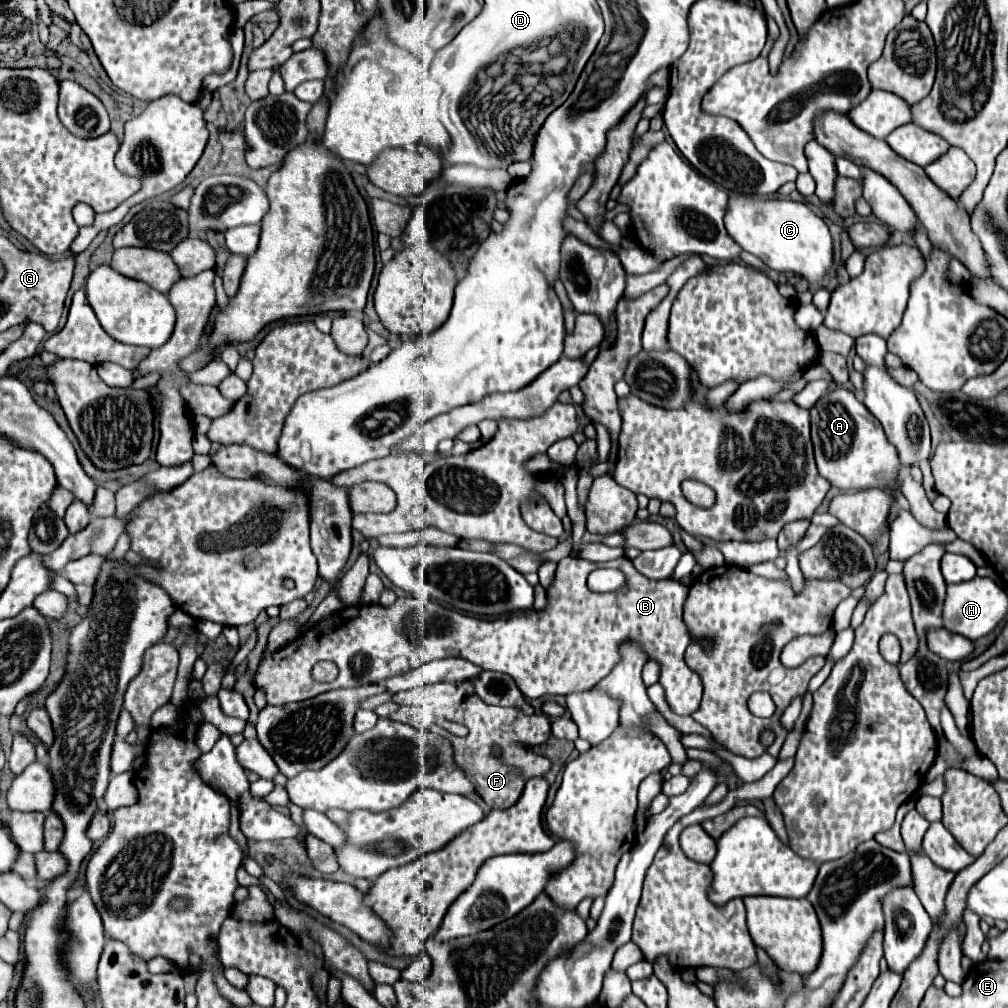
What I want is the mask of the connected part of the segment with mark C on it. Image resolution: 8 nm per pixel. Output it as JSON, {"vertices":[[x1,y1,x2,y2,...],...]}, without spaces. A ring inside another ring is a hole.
{"vertices":[[734,194,729,197,725,229,747,253,759,257,769,269,779,273,799,273,811,283,821,279,833,263,833,241,829,227,805,203,791,199,753,199]]}

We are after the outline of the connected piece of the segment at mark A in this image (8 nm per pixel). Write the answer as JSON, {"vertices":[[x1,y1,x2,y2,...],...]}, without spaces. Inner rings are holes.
{"vertices":[[847,389,825,393,811,407,811,439,819,473,843,491,861,491,869,487,885,489,899,477,899,459,895,447,887,441,879,421]]}

